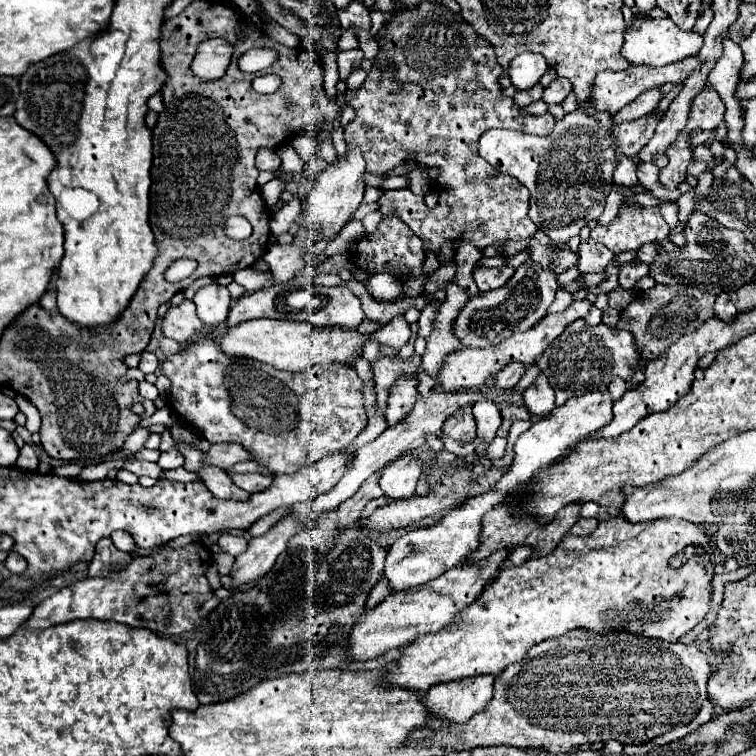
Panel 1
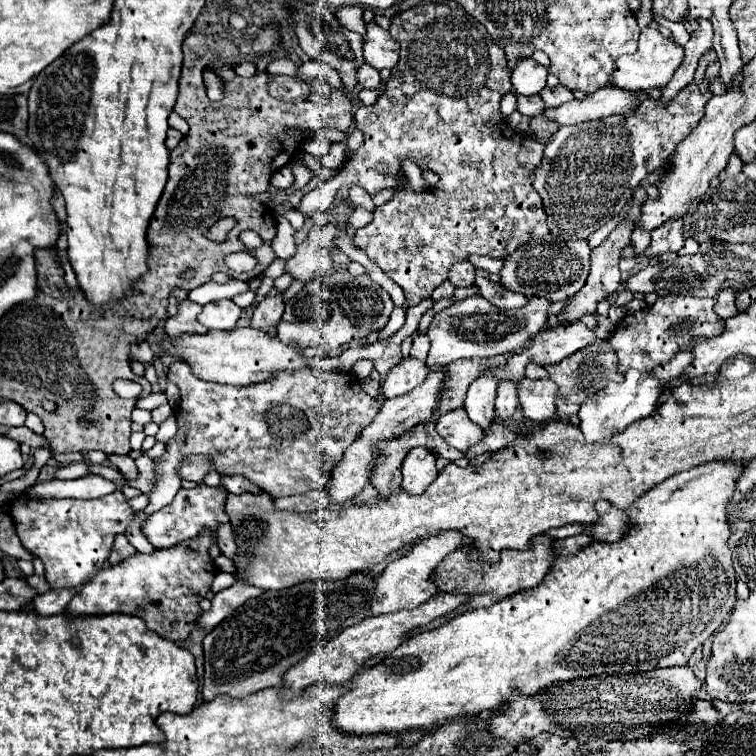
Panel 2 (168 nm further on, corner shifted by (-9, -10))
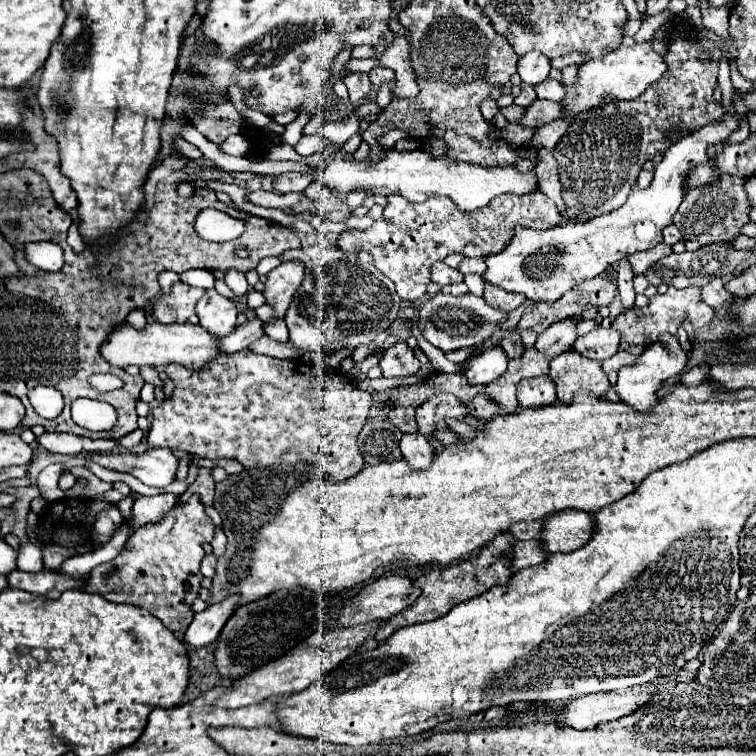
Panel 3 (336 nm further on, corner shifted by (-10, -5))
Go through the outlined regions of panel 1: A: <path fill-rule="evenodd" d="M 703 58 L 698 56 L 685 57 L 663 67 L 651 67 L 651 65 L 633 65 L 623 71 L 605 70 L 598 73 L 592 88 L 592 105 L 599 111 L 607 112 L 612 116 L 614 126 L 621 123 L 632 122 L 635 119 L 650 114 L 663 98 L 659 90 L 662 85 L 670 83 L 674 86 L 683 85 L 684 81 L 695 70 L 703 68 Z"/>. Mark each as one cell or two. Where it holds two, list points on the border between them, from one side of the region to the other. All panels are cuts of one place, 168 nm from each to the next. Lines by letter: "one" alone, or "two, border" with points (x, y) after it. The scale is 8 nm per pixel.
A: two, border (658, 89), (650, 88), (646, 90), (611, 115)

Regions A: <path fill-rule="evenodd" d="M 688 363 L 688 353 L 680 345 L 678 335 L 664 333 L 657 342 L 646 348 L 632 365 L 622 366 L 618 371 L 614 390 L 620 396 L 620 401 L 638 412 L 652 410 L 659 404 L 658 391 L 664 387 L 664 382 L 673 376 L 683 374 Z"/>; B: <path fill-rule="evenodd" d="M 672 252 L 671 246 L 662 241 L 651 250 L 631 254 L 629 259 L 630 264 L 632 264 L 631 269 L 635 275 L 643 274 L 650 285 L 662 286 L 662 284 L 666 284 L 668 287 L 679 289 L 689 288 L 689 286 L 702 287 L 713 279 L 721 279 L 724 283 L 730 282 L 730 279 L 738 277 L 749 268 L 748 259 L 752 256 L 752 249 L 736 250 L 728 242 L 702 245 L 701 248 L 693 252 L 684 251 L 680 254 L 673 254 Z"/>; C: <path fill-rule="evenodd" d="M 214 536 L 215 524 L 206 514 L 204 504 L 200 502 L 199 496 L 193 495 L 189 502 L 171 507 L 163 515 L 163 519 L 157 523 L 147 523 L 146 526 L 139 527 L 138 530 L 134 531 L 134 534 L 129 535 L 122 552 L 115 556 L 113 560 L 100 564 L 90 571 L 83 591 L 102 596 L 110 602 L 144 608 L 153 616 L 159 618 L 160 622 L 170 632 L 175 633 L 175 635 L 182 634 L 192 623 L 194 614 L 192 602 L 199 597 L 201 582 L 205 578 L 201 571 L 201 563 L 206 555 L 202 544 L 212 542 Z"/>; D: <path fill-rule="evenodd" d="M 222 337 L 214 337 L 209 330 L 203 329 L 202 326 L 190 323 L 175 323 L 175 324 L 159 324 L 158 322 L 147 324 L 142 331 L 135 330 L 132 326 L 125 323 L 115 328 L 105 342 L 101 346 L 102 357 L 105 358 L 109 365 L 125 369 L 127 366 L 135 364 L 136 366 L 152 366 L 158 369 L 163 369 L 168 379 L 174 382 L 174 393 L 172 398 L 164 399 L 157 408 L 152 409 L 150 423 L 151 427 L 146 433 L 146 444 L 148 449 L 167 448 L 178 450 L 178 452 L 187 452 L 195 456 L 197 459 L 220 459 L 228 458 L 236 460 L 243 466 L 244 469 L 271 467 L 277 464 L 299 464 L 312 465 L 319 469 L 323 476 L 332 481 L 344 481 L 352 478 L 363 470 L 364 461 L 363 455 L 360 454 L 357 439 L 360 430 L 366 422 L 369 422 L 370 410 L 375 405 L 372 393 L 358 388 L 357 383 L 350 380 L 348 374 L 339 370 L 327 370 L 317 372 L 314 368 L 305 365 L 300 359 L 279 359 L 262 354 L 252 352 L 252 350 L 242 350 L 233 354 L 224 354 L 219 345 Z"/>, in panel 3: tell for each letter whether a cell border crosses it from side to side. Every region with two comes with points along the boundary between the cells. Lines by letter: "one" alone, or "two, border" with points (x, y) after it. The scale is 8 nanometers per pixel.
A: one
B: two, border (672, 254), (670, 253), (658, 259), (642, 273)
C: one
D: two, border (224, 355), (198, 370), (174, 362), (168, 363), (163, 369)

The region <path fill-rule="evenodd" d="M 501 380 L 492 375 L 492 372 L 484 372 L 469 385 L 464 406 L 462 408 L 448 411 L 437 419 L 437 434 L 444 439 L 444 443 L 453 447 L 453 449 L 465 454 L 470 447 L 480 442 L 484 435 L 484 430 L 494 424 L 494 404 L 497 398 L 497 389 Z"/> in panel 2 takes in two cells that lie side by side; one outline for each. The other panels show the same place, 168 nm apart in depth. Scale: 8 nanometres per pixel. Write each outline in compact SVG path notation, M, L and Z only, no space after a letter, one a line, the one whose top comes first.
M484 372L467 389L464 411L484 430L494 424L494 404L500 383L501 380L492 372Z
M463 407L441 415L435 429L446 445L463 454L480 442L484 435L484 429L469 418Z

